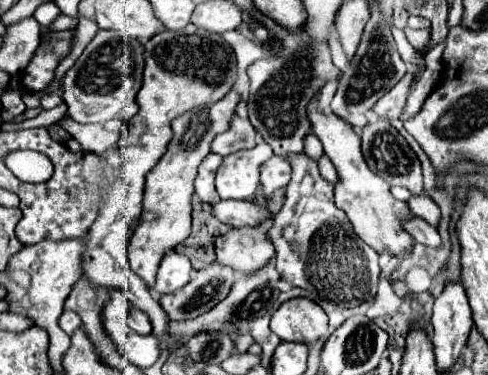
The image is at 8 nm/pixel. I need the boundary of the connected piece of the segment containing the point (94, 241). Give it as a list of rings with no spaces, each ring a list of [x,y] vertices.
[[[188,24],[178,32],[158,32],[152,36],[152,40],[144,44],[144,50],[144,84],[136,98],[140,110],[130,120],[128,136],[118,146],[121,159],[119,176],[104,200],[96,222],[90,228],[82,276],[88,278],[92,284],[120,288],[134,308],[140,308],[148,314],[152,334],[156,336],[160,350],[168,350],[172,354],[180,348],[180,342],[168,334],[168,314],[164,312],[160,302],[150,296],[148,288],[144,288],[144,282],[128,268],[128,228],[132,218],[142,212],[144,176],[160,160],[160,156],[166,152],[168,142],[172,140],[170,120],[174,120],[188,108],[212,104],[228,94],[236,82],[236,58],[232,48],[220,34],[212,34],[204,28],[198,28],[196,24]]]

